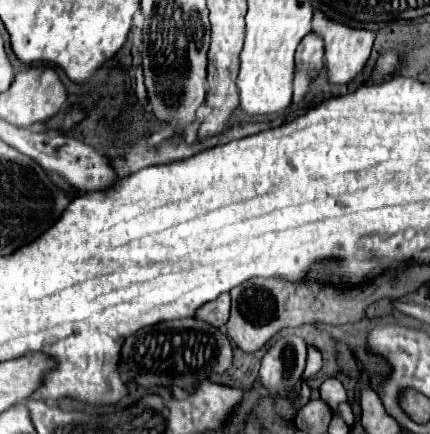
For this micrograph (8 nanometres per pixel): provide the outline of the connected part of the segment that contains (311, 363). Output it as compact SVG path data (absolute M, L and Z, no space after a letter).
M310 347L310 349L308 349L308 365L306 365L306 369L304 369L303 382L300 391L306 387L311 395L311 389L307 384L307 379L314 377L320 369L322 369L322 355L320 355L316 349Z

